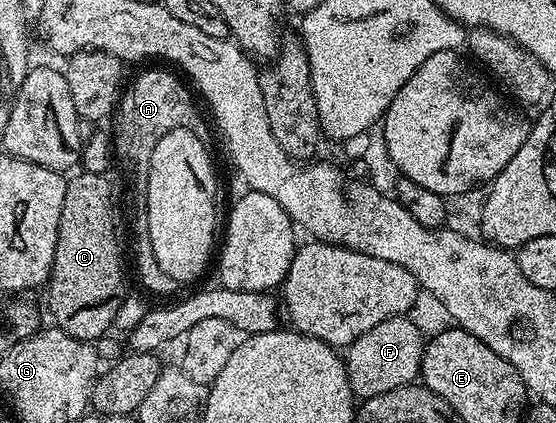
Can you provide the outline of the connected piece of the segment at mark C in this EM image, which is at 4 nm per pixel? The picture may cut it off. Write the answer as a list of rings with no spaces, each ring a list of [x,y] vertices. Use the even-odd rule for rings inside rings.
[[[81,170],[80,175],[71,176],[66,185],[66,197],[62,200],[62,217],[58,217],[58,245],[54,249],[54,265],[52,266],[51,276],[46,284],[46,292],[48,291],[48,311],[52,314],[51,321],[57,328],[65,331],[70,337],[96,341],[99,335],[104,335],[108,330],[112,331],[116,316],[120,313],[120,307],[123,305],[124,294],[124,251],[126,255],[126,247],[120,244],[120,207],[116,204],[116,191],[112,188],[112,183],[108,180],[107,174],[99,175],[98,173],[90,173]]]

